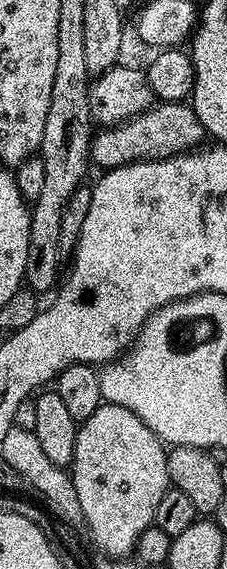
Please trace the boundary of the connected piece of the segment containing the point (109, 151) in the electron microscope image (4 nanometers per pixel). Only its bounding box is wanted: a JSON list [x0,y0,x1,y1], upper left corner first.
[91,102,206,172]

